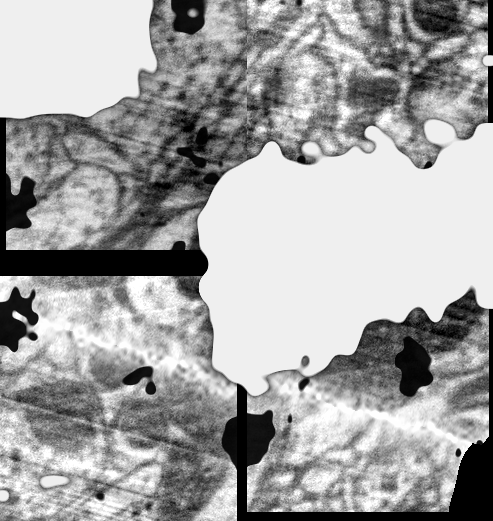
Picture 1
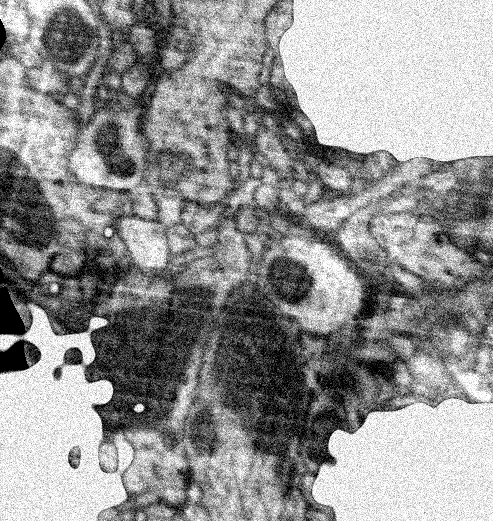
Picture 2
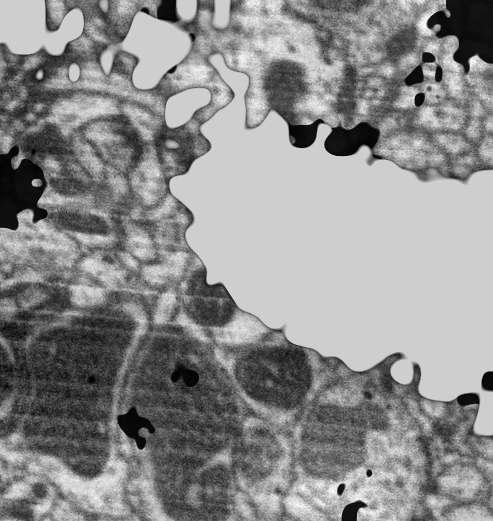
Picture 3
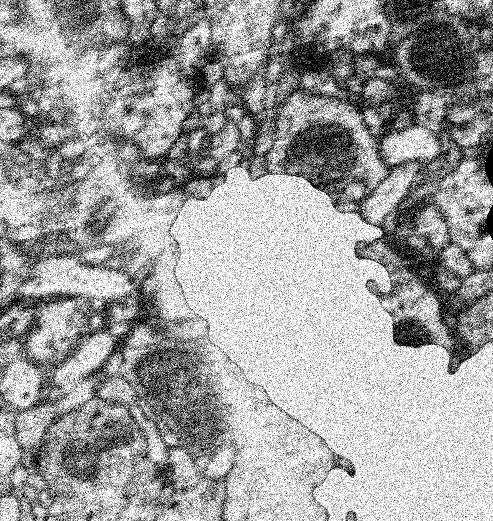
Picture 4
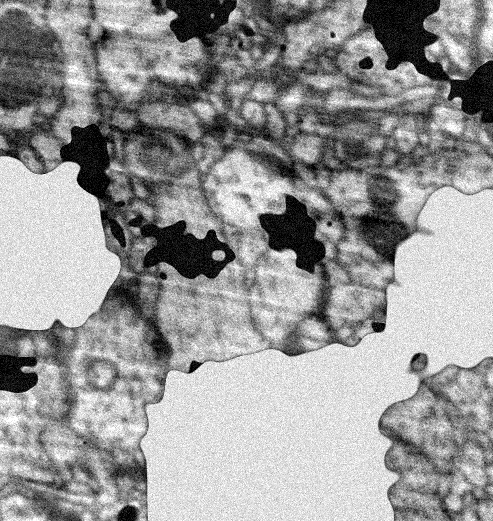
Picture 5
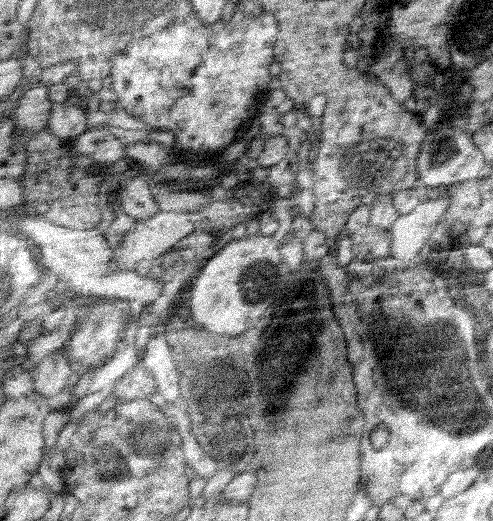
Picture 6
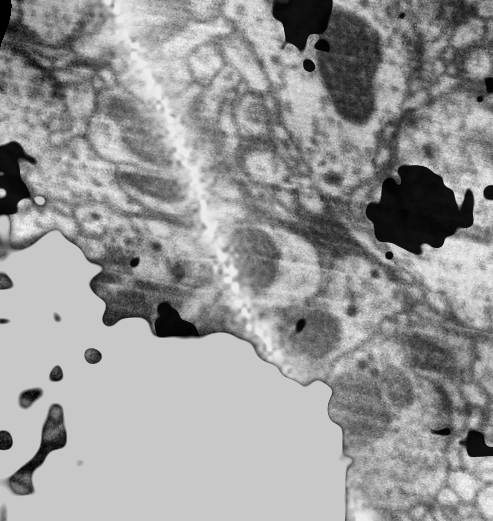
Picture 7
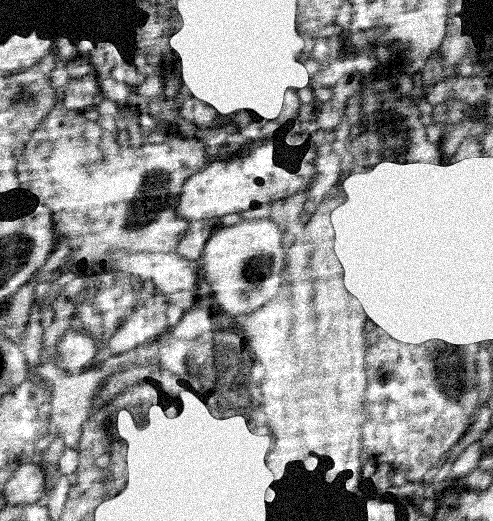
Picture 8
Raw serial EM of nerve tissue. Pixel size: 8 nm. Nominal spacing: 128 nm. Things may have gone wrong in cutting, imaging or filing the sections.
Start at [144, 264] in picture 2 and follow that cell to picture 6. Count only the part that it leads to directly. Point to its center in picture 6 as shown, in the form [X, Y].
[409, 232]

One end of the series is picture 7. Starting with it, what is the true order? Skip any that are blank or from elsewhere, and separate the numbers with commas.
7, 3, 1, 2, 6, 4, 8, 5

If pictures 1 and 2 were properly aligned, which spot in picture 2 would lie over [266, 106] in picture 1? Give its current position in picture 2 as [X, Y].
[230, 143]

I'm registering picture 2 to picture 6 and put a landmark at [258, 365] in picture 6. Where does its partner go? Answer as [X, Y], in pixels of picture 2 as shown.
[290, 365]

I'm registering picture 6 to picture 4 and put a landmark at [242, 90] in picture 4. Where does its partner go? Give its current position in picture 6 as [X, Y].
[301, 94]

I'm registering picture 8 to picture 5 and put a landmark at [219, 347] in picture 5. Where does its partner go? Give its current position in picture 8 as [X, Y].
[310, 330]

